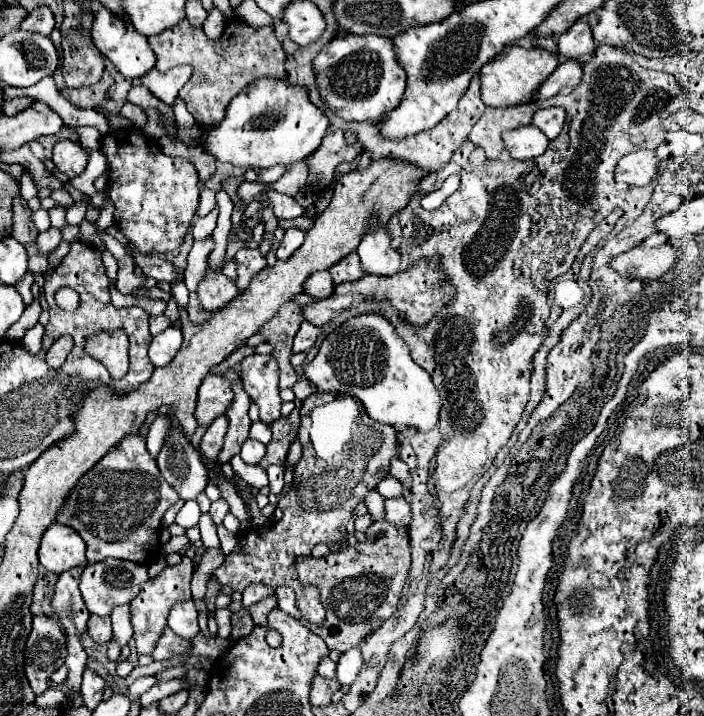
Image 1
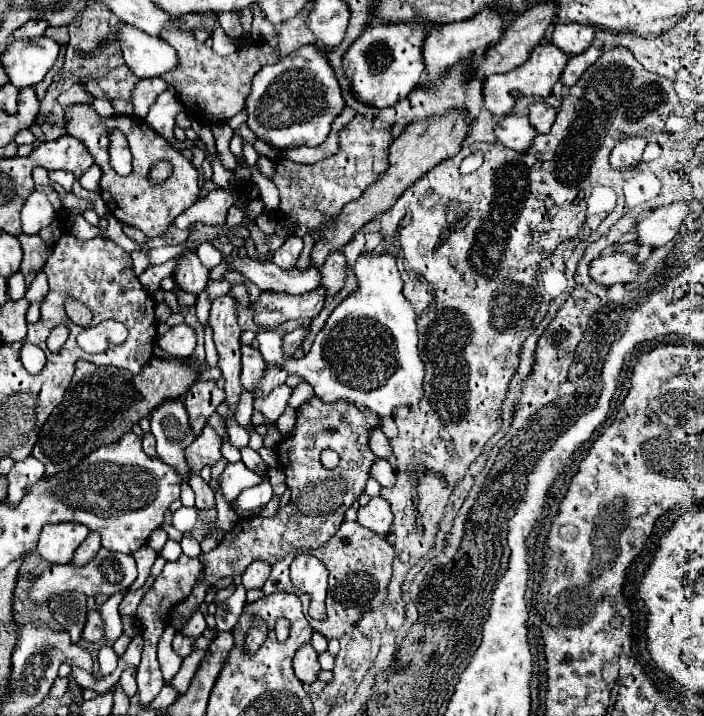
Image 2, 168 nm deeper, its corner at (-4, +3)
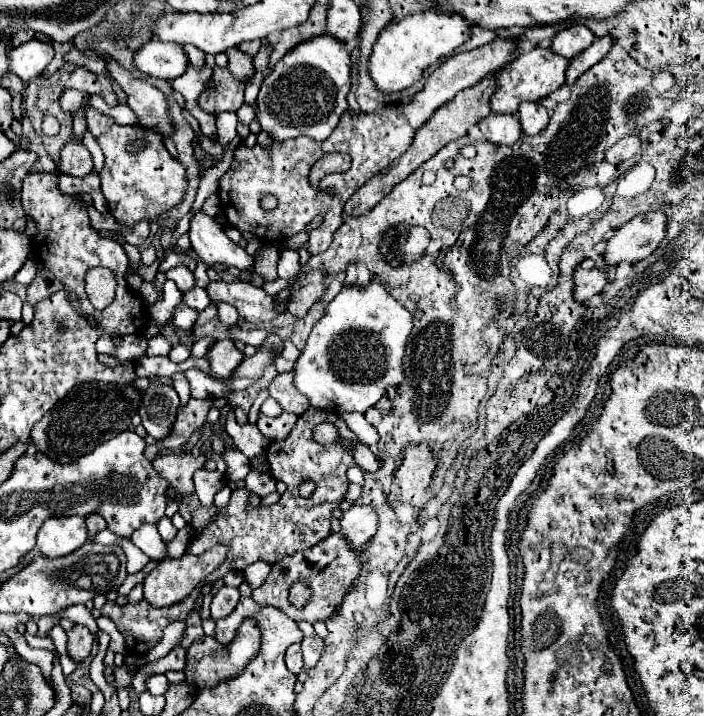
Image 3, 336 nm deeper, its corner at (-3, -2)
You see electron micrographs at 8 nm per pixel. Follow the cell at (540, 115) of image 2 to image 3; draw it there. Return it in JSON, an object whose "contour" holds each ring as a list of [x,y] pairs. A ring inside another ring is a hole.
{"contour":[[[527,101],[527,103],[519,105],[519,121],[523,125],[525,135],[537,135],[547,127],[549,115],[543,105]]]}

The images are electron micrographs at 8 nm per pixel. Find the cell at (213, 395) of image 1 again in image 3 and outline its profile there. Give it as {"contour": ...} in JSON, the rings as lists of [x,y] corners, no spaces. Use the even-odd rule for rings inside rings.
{"contour":[[[191,397],[189,403],[179,411],[171,437],[167,437],[167,441],[159,441],[155,445],[149,445],[145,449],[145,457],[149,457],[153,461],[157,457],[157,447],[181,449],[189,441],[189,437],[203,425],[211,407],[213,407],[213,399],[193,399]]]}

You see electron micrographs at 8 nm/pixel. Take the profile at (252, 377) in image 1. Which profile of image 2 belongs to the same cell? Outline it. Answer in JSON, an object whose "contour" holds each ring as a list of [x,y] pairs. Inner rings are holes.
{"contour":[[[242,346],[242,372],[240,372],[240,382],[246,390],[254,392],[256,384],[262,380],[264,370],[266,370],[266,362],[260,356],[258,350],[250,348],[250,346]]]}

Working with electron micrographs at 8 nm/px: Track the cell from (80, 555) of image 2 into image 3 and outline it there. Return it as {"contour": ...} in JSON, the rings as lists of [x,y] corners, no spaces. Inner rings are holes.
{"contour":[[[93,513],[93,515],[89,515],[85,521],[87,521],[89,539],[95,539],[95,535],[107,527],[107,523],[103,521],[103,517],[99,517],[99,515],[95,515],[95,513]]]}

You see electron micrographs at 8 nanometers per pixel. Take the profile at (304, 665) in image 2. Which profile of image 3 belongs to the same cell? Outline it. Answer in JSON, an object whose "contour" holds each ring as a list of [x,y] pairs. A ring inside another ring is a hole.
{"contour":[[[295,643],[287,649],[285,653],[285,663],[287,663],[287,669],[293,673],[293,675],[299,675],[305,667],[305,661],[303,661],[303,655],[301,655],[301,645]]]}

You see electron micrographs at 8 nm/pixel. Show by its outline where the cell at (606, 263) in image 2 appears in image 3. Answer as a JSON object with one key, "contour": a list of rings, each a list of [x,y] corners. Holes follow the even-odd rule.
{"contour":[[[583,269],[575,271],[575,297],[577,301],[587,301],[593,295],[601,293],[603,287],[609,283],[605,269]]]}

